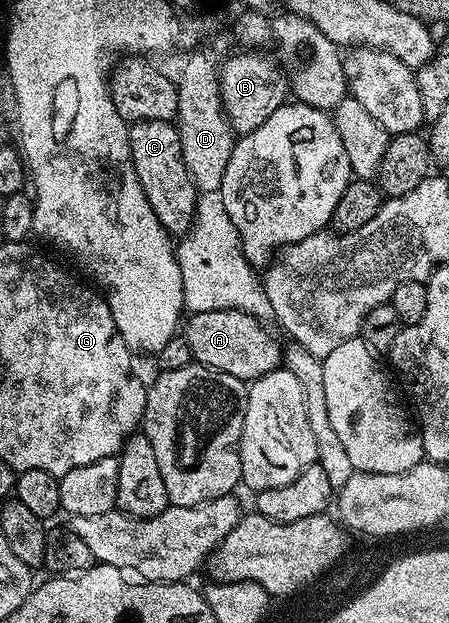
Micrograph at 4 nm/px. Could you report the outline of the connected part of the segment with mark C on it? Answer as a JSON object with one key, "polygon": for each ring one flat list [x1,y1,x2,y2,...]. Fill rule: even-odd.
{"polygon":[[135,121,133,124,129,126,130,130,130,158,132,159,132,163,134,164,134,170,136,171,136,179,140,181,140,187,144,191,144,195,148,199,148,203,152,207,152,211,156,211,156,215,160,219,160,223,164,228,166,228,166,232,171,235,181,235,186,232,187,229,190,228,190,221,194,217,194,203,196,200,196,190,194,188,194,183,192,179,189,177,188,171,185,169,184,159,181,155,181,145,180,145,180,135,178,134,178,127,176,124,171,123,169,121]]}

